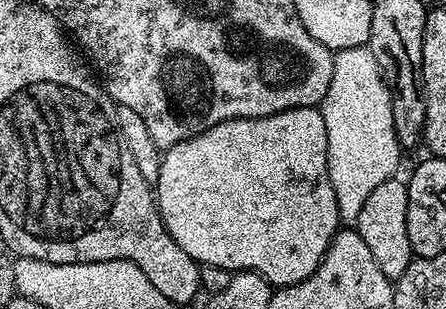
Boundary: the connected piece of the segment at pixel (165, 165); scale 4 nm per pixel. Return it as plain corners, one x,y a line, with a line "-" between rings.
298,107
285,109
281,113
273,113
269,117
221,121
177,145
166,148
162,156
159,178
154,180
153,190
157,196
157,206
159,215
163,218
163,226
173,237
173,241
177,241
177,245
181,245
181,249
185,249
185,253
189,253
189,257
193,257
195,262
204,268
220,267
221,270
227,271
226,273
257,271
275,289
297,285
305,281
305,277
309,277
317,269
332,237
335,236
336,231
340,230
336,198
333,197
333,185
329,181
327,168
325,117
319,107

